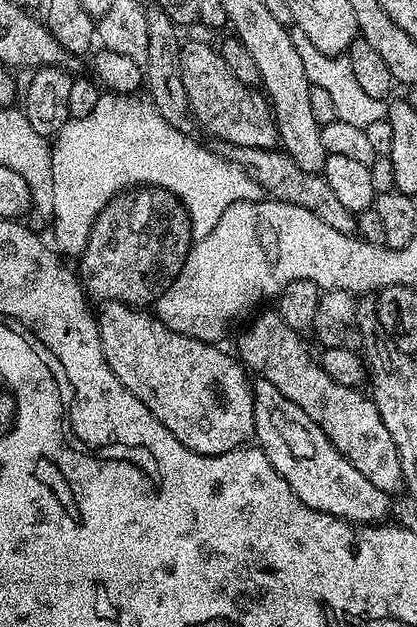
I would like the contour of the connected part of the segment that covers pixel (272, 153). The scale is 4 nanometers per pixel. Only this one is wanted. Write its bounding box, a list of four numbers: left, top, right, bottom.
[216,143,355,234]

